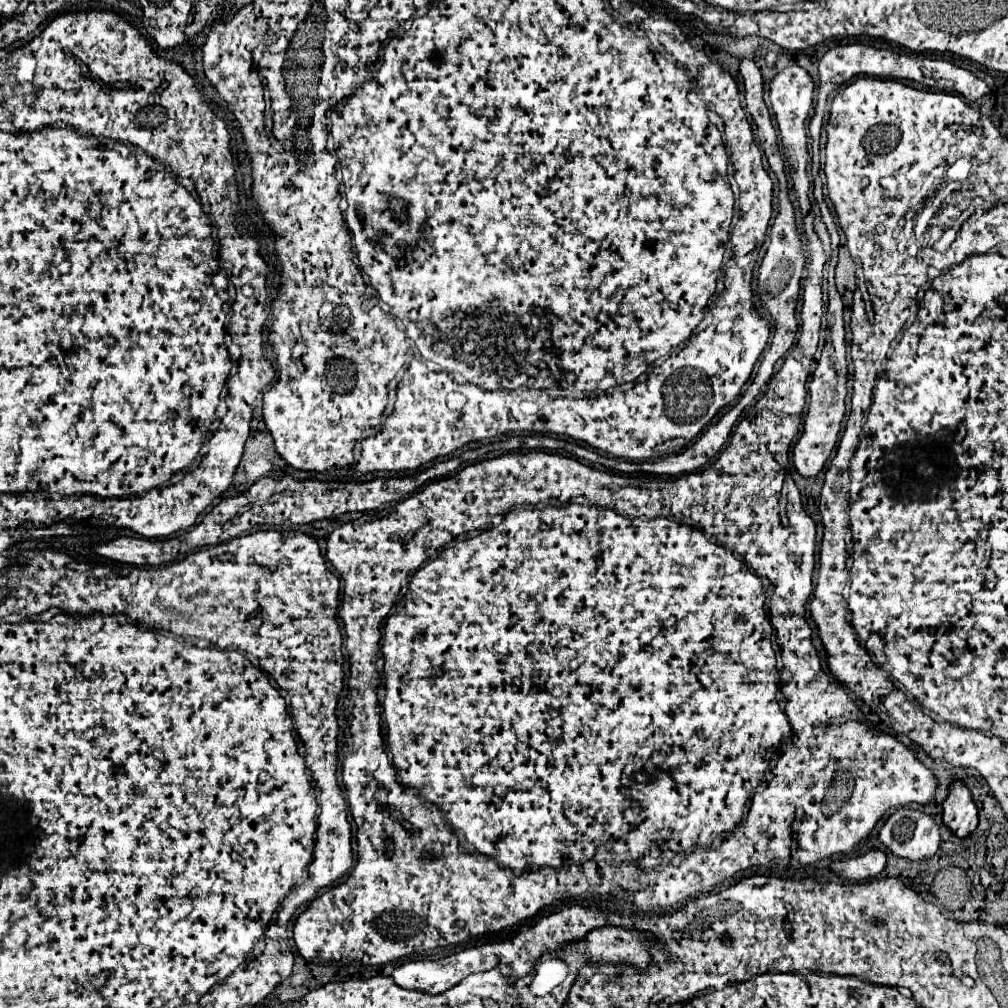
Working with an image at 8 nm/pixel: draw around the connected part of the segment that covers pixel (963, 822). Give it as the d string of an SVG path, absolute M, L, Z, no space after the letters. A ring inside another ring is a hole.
M963 781L949 785L949 795L943 801L943 823L957 837L967 837L977 827L977 807Z

